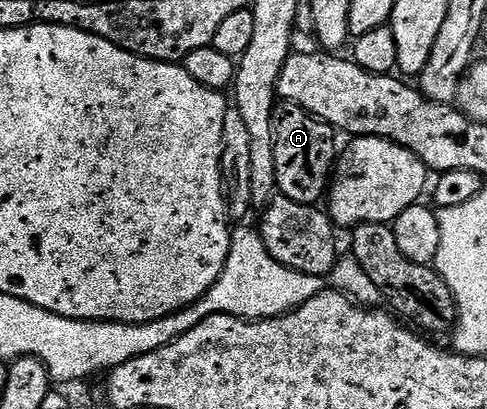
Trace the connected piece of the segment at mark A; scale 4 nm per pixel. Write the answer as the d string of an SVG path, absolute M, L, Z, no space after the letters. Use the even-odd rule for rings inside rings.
M277 101L276 110L272 113L274 128L274 164L276 165L276 189L290 200L301 202L307 206L319 203L325 197L338 161L338 146L336 150L337 131L327 122L316 118L309 110L301 108L297 102Z

